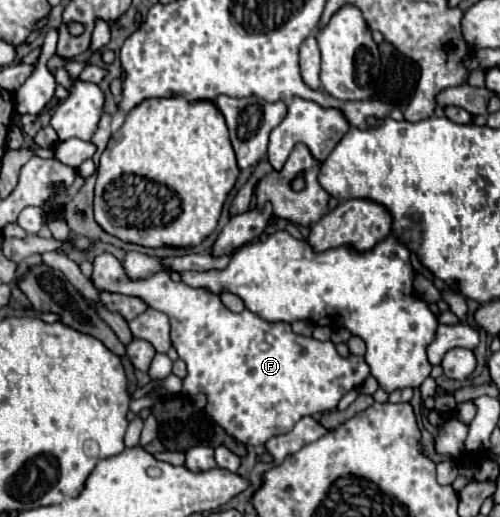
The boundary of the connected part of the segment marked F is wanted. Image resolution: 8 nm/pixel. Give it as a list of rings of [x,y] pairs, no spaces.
[[[101,254],[93,260],[91,282],[97,290],[119,292],[125,296],[143,298],[143,302],[169,316],[171,342],[179,358],[187,364],[187,376],[183,378],[183,394],[205,394],[205,412],[235,440],[243,444],[265,444],[277,434],[287,434],[293,424],[303,416],[315,416],[337,408],[341,396],[353,388],[359,388],[369,376],[369,366],[361,356],[341,358],[333,342],[319,342],[315,338],[297,336],[289,324],[269,324],[251,310],[239,314],[227,310],[215,292],[203,288],[191,288],[183,282],[173,282],[169,274],[159,272],[145,280],[129,280],[121,262],[111,254]]]

